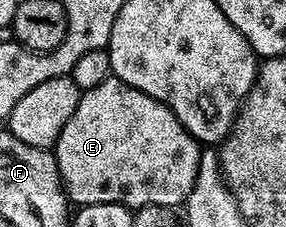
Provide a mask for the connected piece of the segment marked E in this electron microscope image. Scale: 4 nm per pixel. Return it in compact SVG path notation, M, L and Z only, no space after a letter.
M111 77L107 81L95 85L95 89L87 89L81 93L79 105L75 105L75 113L71 113L71 121L63 125L63 133L59 133L55 154L57 156L57 168L61 174L61 181L65 184L65 192L72 204L86 207L87 205L107 205L108 203L118 203L130 209L136 209L143 205L167 205L176 208L184 204L185 199L191 193L191 189L197 180L197 170L201 160L202 144L194 139L193 134L175 117L175 113L167 105L163 105L155 97L127 85L122 79Z

